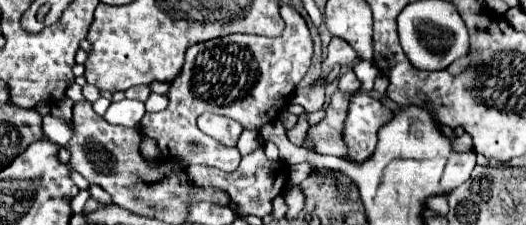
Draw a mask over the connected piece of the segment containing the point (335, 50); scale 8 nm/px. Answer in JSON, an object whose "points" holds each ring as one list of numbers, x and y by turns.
{"points":[[332,38,330,46,328,46,328,58,322,62,322,70,326,70,326,74,336,66,352,66,356,62,358,54,354,52,354,48,350,44,346,44,346,40,342,38]]}

